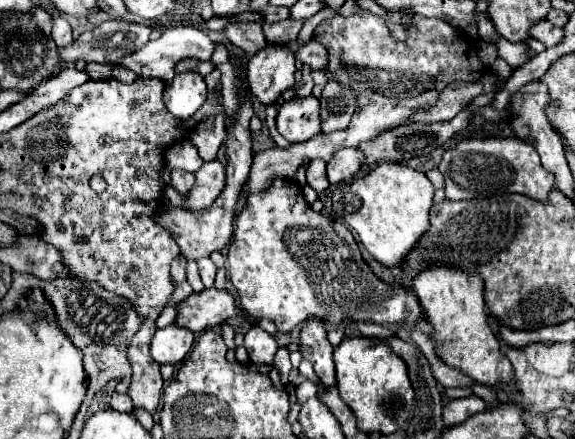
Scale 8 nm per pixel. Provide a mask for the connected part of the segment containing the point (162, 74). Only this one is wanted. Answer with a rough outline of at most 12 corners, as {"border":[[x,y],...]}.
{"border":[[177,25],[117,65],[171,83],[181,59],[209,61],[207,33]]}

